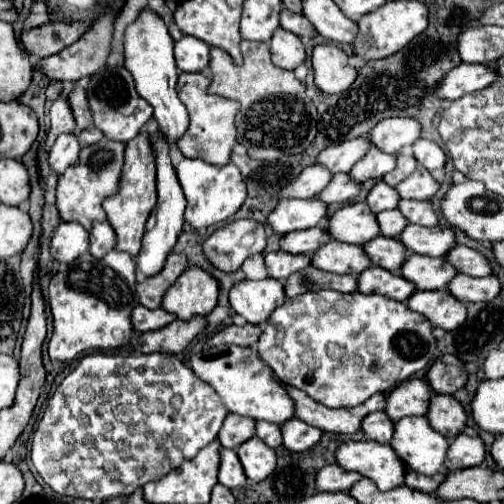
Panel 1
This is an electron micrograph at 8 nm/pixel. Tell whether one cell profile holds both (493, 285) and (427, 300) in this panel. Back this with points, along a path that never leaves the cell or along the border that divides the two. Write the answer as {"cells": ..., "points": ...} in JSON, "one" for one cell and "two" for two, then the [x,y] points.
{"cells":"two","points":[[447,290],[449,290],[449,293],[451,295],[454,295],[460,302],[466,304]]}

